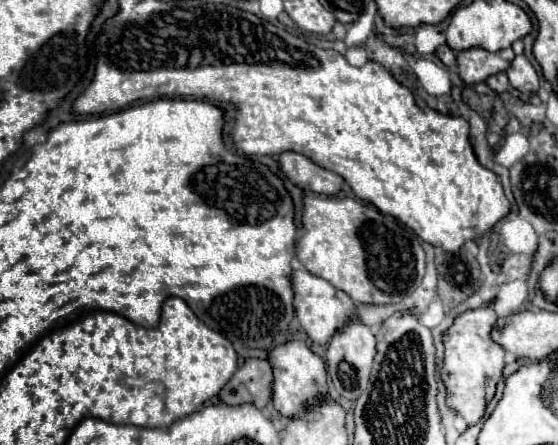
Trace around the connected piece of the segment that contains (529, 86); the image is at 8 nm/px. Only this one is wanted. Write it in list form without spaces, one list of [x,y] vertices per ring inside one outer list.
[[[515,56],[515,60],[507,68],[507,78],[509,84],[523,94],[535,94],[539,88],[539,76],[525,56]]]

